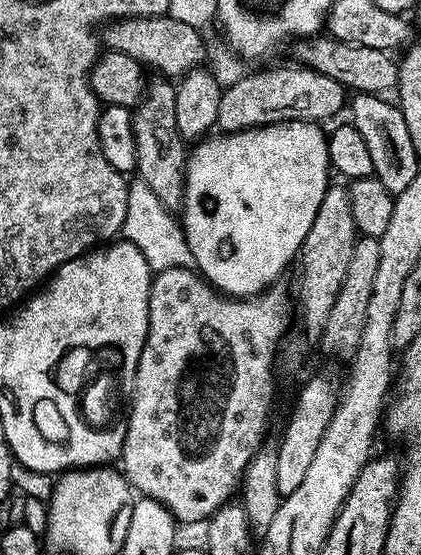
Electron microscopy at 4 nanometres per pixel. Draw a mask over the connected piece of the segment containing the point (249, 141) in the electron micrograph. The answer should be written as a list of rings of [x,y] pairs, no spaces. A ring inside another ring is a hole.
[[[278,122],[272,126],[257,126],[253,130],[237,130],[234,132],[219,132],[208,136],[198,143],[188,153],[187,175],[185,176],[185,196],[181,207],[181,225],[183,235],[187,238],[189,248],[195,257],[195,266],[212,286],[221,294],[232,298],[246,300],[263,293],[264,290],[280,281],[283,269],[296,261],[297,255],[303,248],[305,236],[309,236],[309,228],[313,228],[313,216],[317,216],[317,208],[321,208],[321,196],[325,196],[329,185],[327,172],[329,163],[327,156],[328,135],[324,127],[314,122]]]

